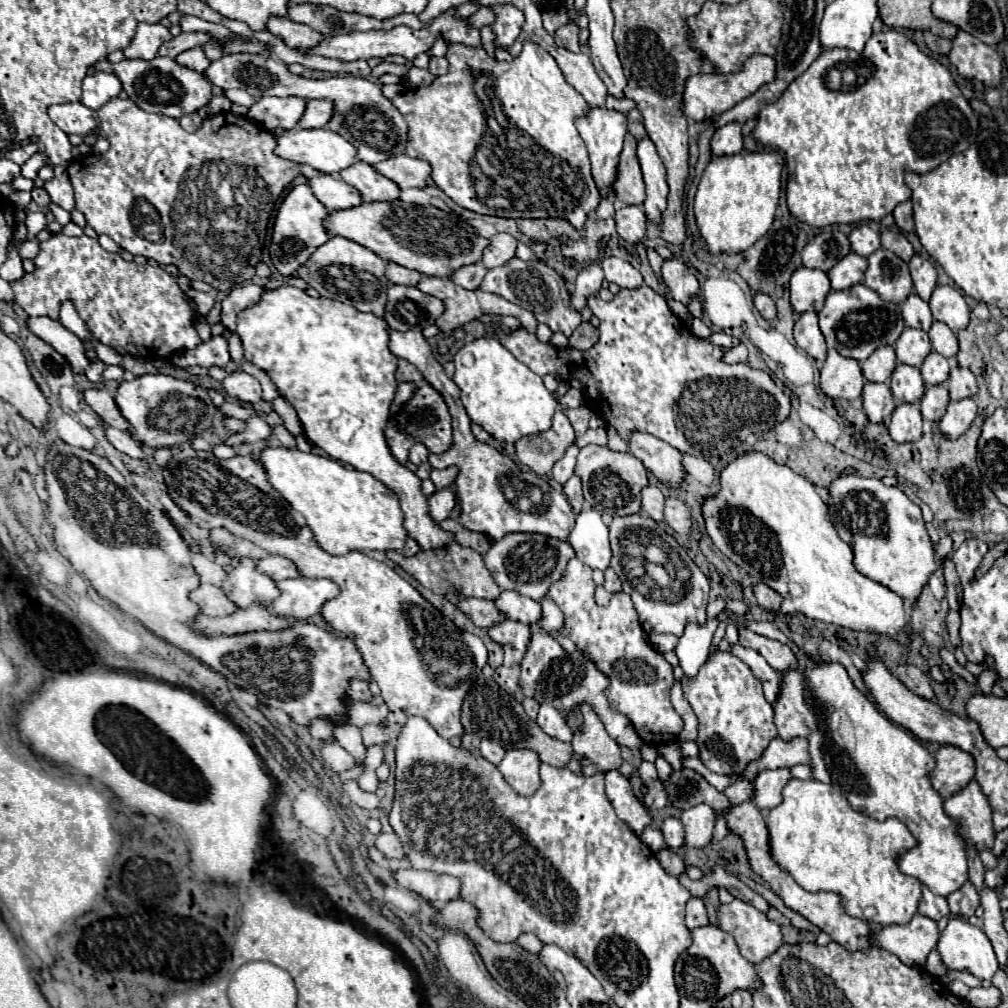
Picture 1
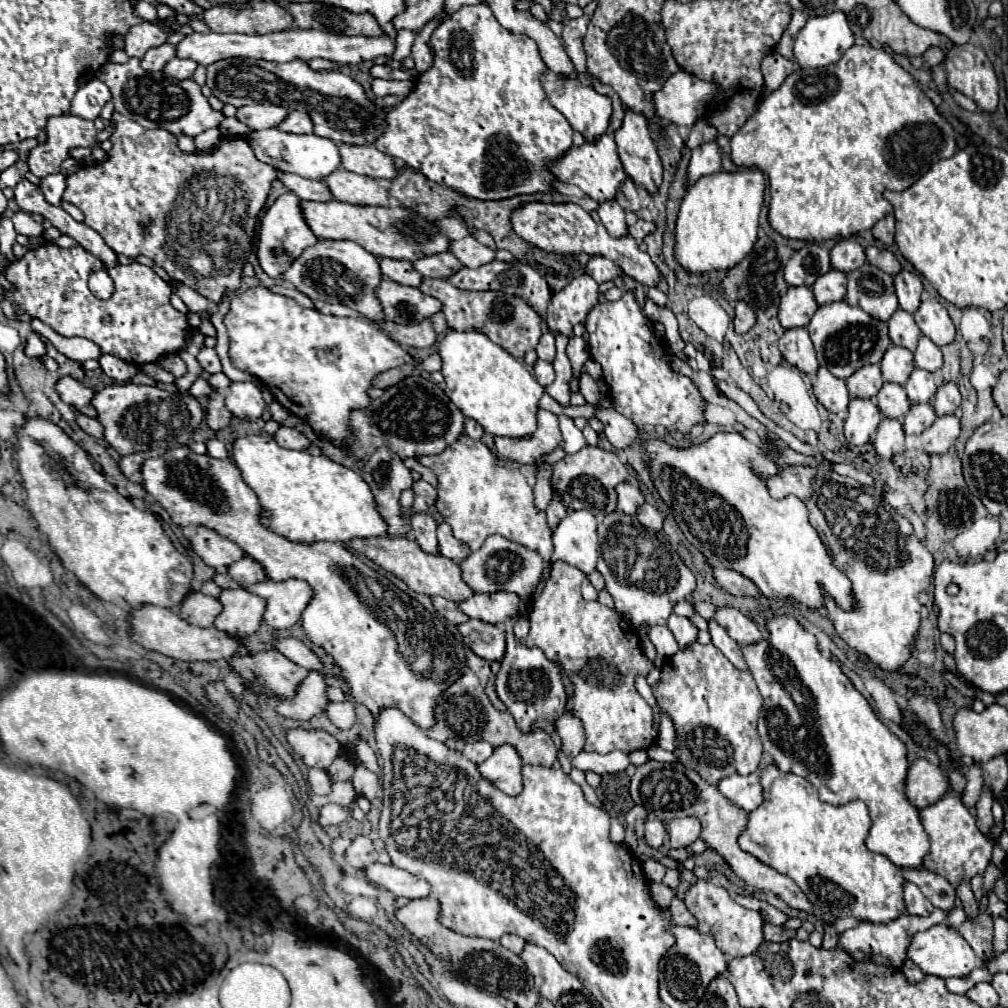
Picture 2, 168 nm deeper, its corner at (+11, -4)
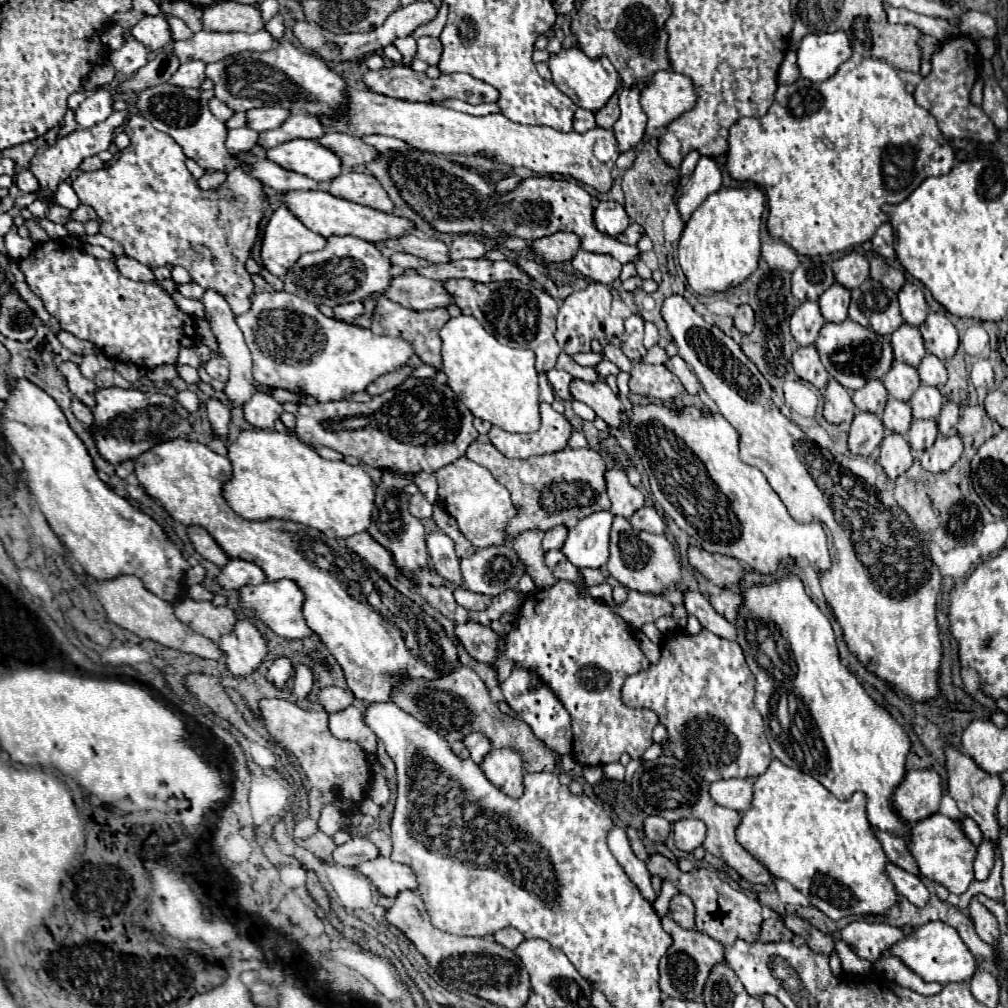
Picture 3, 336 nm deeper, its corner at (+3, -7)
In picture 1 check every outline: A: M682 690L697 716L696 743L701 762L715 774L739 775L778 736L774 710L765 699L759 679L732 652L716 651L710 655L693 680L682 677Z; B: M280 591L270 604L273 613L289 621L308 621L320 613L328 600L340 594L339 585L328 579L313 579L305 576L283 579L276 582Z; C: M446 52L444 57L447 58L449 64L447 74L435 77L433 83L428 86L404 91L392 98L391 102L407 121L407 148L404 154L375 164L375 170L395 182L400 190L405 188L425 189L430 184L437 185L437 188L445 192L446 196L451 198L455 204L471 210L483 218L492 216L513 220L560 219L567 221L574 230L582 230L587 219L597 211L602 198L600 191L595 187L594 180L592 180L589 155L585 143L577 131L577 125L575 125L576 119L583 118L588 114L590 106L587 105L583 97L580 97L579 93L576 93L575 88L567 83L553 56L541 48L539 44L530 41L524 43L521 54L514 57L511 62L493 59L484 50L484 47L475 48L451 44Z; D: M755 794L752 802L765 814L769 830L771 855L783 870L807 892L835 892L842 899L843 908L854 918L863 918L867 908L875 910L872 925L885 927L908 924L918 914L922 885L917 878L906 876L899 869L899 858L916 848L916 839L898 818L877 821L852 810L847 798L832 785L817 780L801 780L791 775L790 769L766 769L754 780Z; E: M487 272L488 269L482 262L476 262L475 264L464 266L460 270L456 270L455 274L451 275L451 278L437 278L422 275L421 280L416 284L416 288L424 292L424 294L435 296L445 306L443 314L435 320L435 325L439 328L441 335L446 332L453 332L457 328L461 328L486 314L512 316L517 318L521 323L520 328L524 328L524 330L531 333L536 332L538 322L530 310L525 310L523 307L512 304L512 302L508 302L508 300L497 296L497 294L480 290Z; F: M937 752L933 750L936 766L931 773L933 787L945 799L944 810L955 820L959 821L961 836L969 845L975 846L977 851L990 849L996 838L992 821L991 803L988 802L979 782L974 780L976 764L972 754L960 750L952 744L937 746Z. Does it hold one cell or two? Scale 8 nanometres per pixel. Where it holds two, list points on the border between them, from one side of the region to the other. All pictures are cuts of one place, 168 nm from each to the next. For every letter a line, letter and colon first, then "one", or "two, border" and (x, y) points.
A: one
B: one
C: two, border (404, 154), (410, 157), (419, 157), (430, 166), (429, 178), (431, 183)
D: two, border (791, 776), (782, 787), (782, 799), (780, 802), (765, 814)
E: two, border (451, 278), (452, 281), (466, 289), (479, 289)
F: two, border (973, 780), (971, 779), (960, 790), (945, 799)

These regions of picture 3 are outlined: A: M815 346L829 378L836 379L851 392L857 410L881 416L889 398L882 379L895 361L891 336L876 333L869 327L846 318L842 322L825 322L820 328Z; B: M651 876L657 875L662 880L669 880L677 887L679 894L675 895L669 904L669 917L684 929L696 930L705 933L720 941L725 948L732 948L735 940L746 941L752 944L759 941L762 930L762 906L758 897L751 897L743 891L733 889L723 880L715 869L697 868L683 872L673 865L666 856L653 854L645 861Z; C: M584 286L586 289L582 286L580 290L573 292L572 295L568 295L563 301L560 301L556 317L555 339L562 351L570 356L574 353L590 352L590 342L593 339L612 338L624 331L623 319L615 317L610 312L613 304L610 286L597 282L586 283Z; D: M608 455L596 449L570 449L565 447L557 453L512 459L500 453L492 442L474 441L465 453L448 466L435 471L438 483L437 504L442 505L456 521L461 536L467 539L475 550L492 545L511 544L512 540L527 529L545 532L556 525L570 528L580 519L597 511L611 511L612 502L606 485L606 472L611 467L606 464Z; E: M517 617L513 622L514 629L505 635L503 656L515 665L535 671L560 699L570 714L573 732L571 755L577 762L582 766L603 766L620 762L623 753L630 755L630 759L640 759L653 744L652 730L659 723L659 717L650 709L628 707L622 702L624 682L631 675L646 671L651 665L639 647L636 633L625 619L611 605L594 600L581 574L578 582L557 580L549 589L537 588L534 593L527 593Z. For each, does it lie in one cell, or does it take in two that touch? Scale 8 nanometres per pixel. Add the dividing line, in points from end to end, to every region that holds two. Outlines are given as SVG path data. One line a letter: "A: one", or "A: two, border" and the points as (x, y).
A: two, border (881, 380), (879, 378), (869, 378), (862, 386), (851, 392)
B: two, border (679, 893), (685, 894), (693, 903), (695, 909), (695, 929)
C: one
D: two, border (465, 456), (483, 466), (509, 492), (511, 501), (518, 509), (507, 524), (507, 543)
E: one

